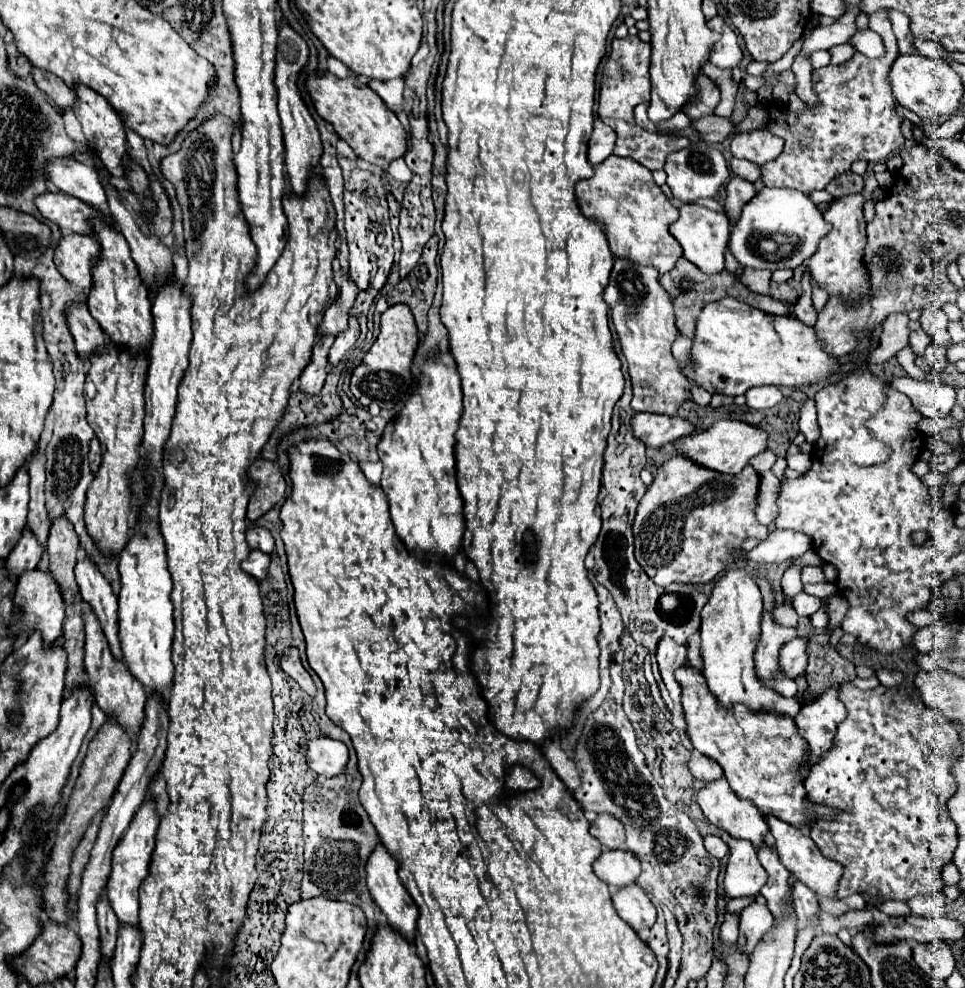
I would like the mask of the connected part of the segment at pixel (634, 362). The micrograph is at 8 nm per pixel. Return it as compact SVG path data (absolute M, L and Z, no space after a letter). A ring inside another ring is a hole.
M615 259L603 299L611 309L615 331L619 335L619 341L623 343L621 351L629 363L629 375L633 385L633 411L665 413L671 417L677 415L677 409L683 401L691 399L691 393L689 381L681 375L681 367L671 355L677 327L669 293L661 287L657 269L637 265L631 259Z

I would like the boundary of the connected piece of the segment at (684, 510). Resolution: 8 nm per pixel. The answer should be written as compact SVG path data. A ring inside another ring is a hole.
M671 457L667 459L655 473L651 487L647 487L643 499L639 501L637 515L633 521L633 535L635 535L635 559L649 575L649 579L661 587L671 583L709 583L713 581L731 561L745 559L741 549L745 539L765 539L767 527L759 525L753 509L759 491L759 475L757 471L747 465L743 473L737 475L721 475L717 471L705 471L703 467L693 467L689 459ZM733 549L739 549L739 555L733 555Z

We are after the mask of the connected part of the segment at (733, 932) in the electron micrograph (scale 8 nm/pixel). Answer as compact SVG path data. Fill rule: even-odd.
M727 913L725 921L721 925L721 941L723 943L735 943L739 935L739 913Z

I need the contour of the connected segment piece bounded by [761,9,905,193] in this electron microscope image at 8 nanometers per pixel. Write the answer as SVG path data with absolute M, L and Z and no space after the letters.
M881 9L873 13L869 17L869 29L881 35L885 45L883 57L869 59L857 53L843 65L815 69L811 75L813 91L819 101L815 107L805 105L799 113L781 103L771 103L774 107L767 107L769 118L761 129L783 137L785 147L783 155L761 167L761 181L765 187L791 187L803 193L821 191L831 179L845 173L853 161L885 161L905 143L901 133L901 123L905 119L897 113L899 103L893 99L893 93L889 93L889 85L885 83L885 73L889 73L893 59L899 55L887 11Z

